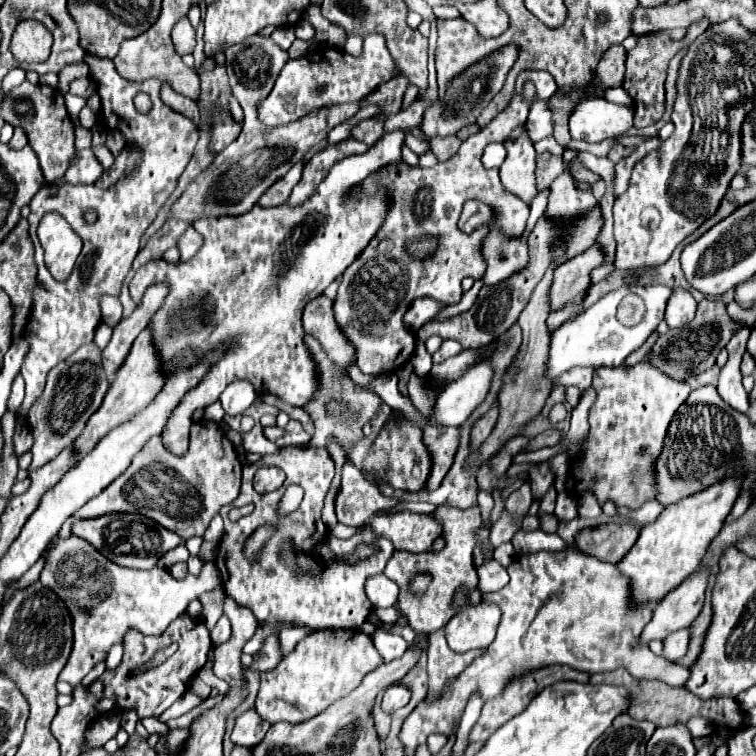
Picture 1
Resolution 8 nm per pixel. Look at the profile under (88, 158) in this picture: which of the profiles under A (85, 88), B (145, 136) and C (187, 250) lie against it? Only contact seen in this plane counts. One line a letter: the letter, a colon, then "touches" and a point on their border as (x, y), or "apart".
A: apart
B: touches (80, 183)
C: apart

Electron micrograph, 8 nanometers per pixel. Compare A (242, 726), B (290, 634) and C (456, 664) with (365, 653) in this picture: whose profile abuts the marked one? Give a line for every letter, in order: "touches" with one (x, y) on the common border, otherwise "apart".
A: touches (262, 717)
B: touches (297, 643)
C: apart

